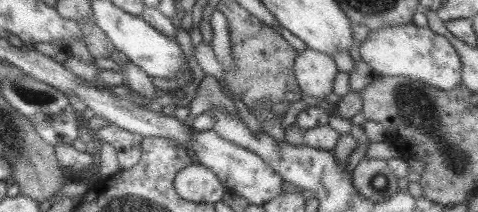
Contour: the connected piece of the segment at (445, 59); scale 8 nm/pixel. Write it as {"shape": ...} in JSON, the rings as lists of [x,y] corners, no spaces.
{"shape":[[[410,23],[370,30],[359,46],[363,59],[376,76],[408,76],[432,88],[451,90],[461,85],[461,56],[448,39],[430,28]]]}

